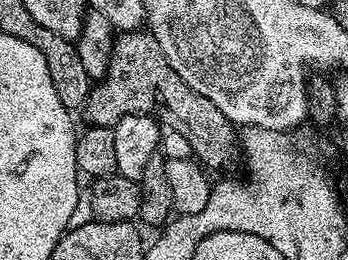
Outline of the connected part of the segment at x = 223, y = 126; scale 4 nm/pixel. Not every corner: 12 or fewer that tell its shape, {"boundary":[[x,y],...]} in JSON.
{"boundary":[[149,31],[115,38],[91,125],[152,112],[194,160],[227,169],[237,126],[193,91]]}

